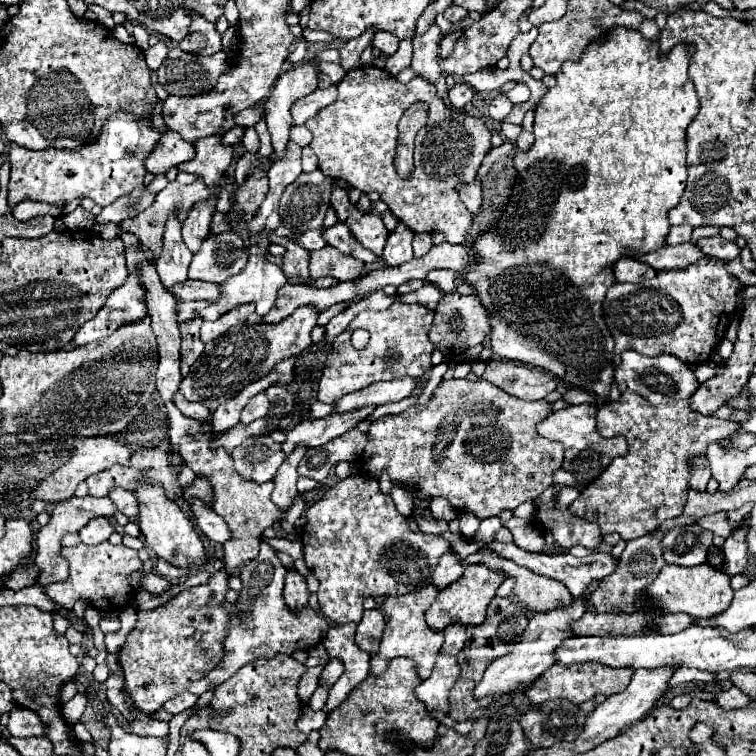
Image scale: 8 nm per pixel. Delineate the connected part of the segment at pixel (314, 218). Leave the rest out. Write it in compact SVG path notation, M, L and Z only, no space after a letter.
M321 170L311 174L299 174L299 178L283 192L279 202L281 226L275 230L277 236L289 236L293 230L299 234L323 228L323 218L329 208L333 178Z

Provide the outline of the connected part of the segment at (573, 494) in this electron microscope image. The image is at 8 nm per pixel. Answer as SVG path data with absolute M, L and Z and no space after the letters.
M561 486L561 490L559 490L559 494L557 494L557 506L559 508L567 508L575 498L577 498L577 490L575 488L571 488L571 486Z

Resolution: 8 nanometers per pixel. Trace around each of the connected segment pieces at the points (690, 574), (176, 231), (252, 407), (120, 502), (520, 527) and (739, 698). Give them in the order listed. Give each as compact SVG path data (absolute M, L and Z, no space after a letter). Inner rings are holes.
M665 564L661 574L655 578L655 582L645 588L645 594L647 594L647 602L651 604L649 610L653 610L655 604L655 610L661 614L685 612L693 618L711 618L713 614L721 614L729 608L729 602L733 600L729 576L721 570L711 568L709 564L699 564L697 568Z
M169 214L163 234L163 252L155 262L155 268L165 288L187 280L187 268L191 264L191 258L193 254L187 250L181 236L181 222L175 214Z
M259 392L259 394L253 396L253 398L247 402L247 406L243 408L243 412L241 412L241 422L243 422L243 424L249 424L249 422L253 422L253 420L257 420L257 418L263 418L263 416L267 414L267 410L269 410L269 398L265 396L265 392Z
M115 486L115 488L111 488L111 492L107 496L113 500L117 510L123 512L127 518L137 518L137 500L133 498L131 490Z
M511 518L509 522L503 524L503 528L507 528L513 534L513 540L519 548L527 550L527 552L543 552L545 550L545 536L537 532L537 528L523 518Z
M737 686L725 690L725 692L719 692L717 694L717 706L721 706L723 710L733 710L733 708L743 708L751 702L751 698Z

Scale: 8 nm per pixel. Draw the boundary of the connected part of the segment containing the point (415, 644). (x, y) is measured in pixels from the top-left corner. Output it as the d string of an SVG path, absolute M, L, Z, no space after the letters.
M429 584L429 586L423 586L421 590L415 590L413 594L389 596L383 604L383 614L387 618L387 626L383 630L379 654L381 656L403 656L403 658L413 660L417 664L417 672L419 672L421 680L429 678L429 674L435 666L435 658L445 640L443 634L433 634L433 630L425 622L425 610L431 606L437 592L439 592L439 588Z

